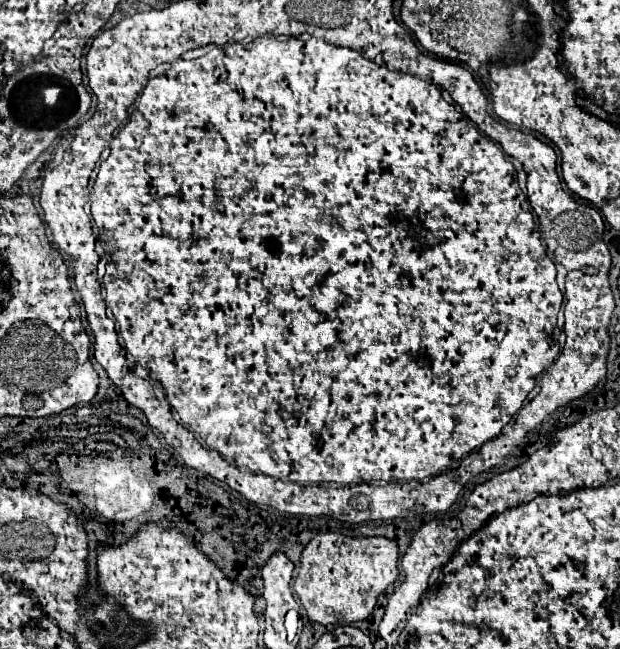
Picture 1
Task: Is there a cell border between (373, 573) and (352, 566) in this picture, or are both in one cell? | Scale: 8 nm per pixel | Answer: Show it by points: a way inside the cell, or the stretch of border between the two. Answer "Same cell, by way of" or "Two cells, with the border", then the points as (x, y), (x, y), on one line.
Same cell, by way of (369, 570)

